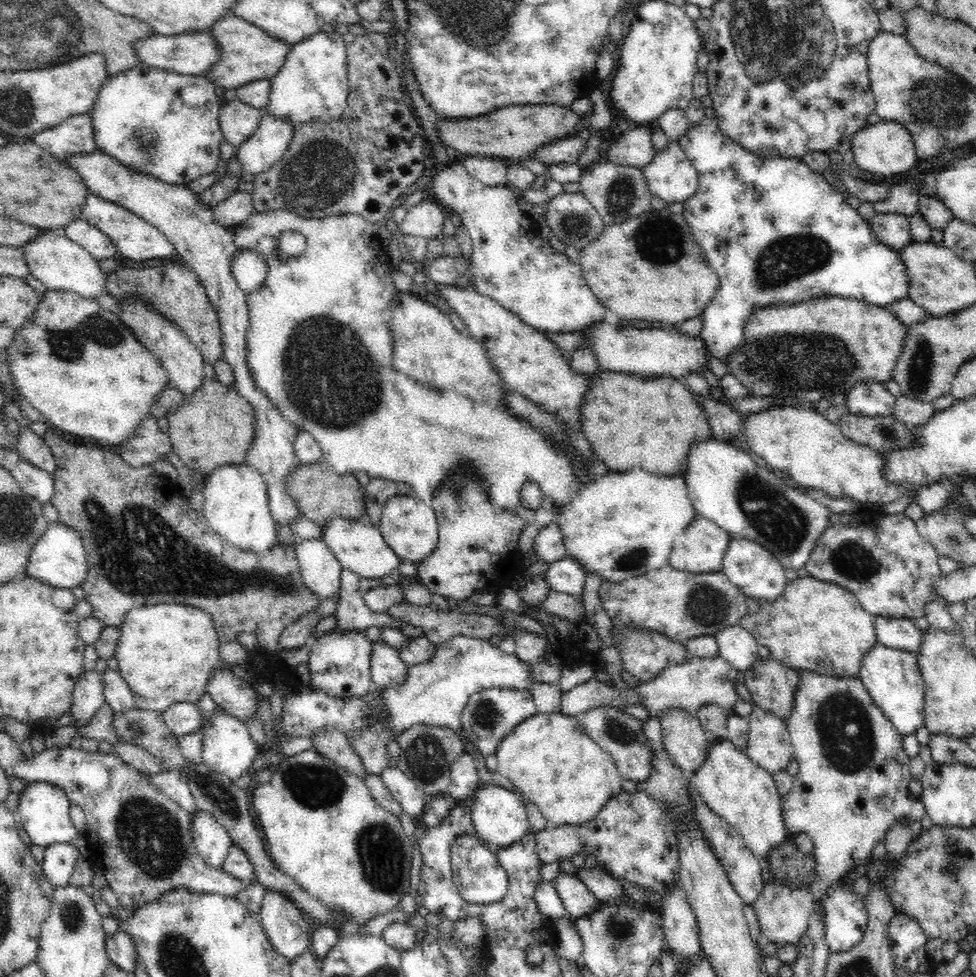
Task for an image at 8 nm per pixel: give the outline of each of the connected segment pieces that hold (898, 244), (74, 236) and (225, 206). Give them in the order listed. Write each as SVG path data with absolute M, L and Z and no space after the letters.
M876 213L871 217L871 222L876 237L887 246L900 250L913 242L909 231L908 216Z
M82 218L72 221L61 232L71 239L72 242L87 250L88 254L92 255L92 258L104 260L119 257L117 246L110 238Z
M234 191L234 194L212 208L214 218L225 227L233 229L236 224L244 222L253 213L251 198L251 193Z

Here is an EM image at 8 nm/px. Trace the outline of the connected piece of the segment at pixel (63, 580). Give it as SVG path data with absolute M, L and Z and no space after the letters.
M63 523L50 524L45 534L31 550L26 565L26 575L40 582L61 589L73 589L81 586L87 577L88 561L84 540L79 532Z

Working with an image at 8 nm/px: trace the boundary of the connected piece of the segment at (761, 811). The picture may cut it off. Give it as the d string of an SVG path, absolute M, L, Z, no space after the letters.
M726 738L717 744L711 743L706 760L690 778L690 784L714 814L723 818L729 825L736 828L737 833L743 838L744 844L751 853L763 863L776 850L788 840L789 832L783 821L782 796L776 786L773 774L760 768L746 754L745 750L734 747Z

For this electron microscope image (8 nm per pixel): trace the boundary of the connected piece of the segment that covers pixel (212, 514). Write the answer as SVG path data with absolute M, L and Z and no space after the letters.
M246 463L220 466L207 476L203 514L209 526L229 545L244 552L266 553L277 542L277 523L271 515L268 488L262 476Z

